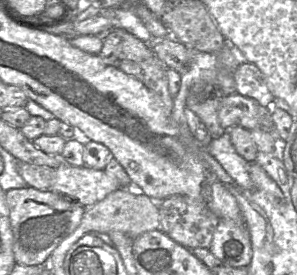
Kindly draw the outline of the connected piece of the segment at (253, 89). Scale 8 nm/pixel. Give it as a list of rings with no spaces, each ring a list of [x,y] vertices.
[[[243,62],[234,72],[237,93],[256,100],[261,106],[268,108],[275,97],[270,92],[262,71],[250,62]]]

